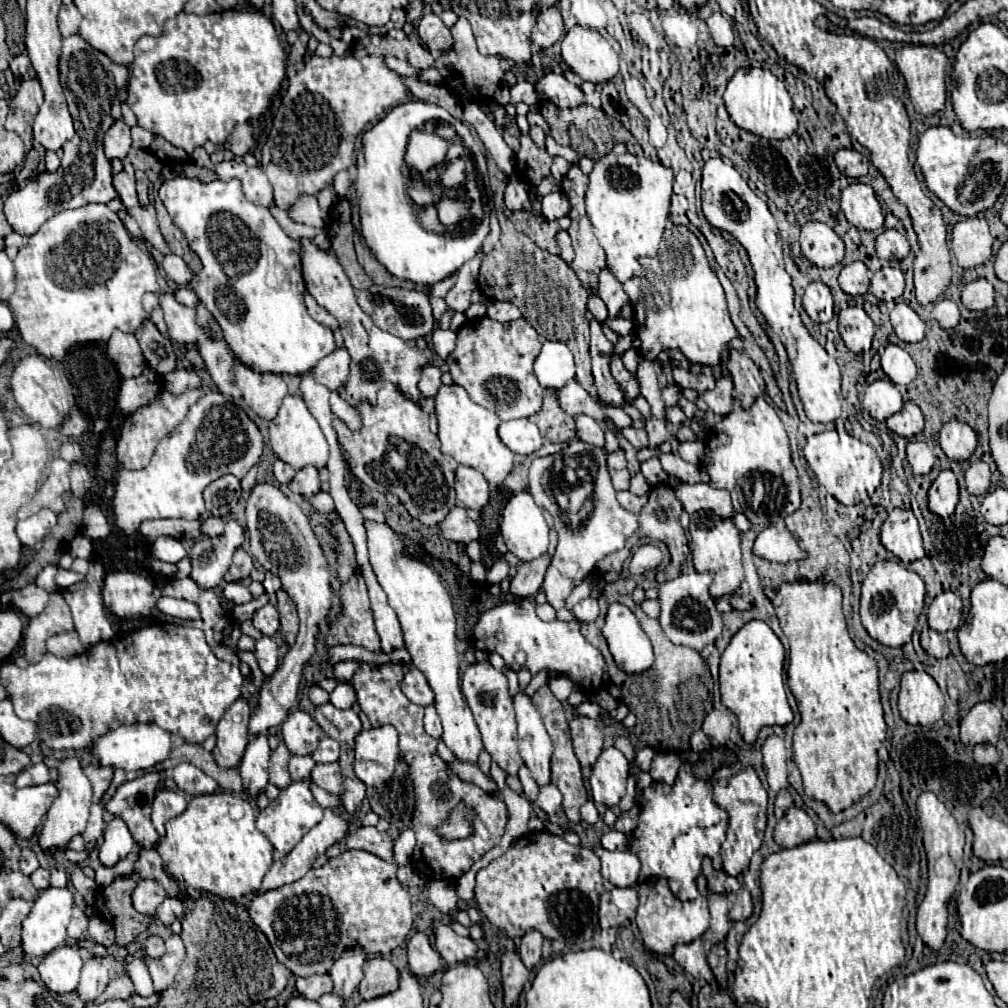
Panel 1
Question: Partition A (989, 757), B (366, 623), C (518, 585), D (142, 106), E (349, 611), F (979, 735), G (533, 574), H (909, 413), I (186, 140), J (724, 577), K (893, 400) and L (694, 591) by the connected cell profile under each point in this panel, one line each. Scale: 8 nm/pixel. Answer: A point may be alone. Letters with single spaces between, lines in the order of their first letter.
A
B E
C G
D I
F
H
J
K
L

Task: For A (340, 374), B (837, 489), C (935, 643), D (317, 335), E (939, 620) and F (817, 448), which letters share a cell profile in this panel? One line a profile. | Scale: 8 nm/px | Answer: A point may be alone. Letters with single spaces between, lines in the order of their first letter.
A
B F
C
D
E

